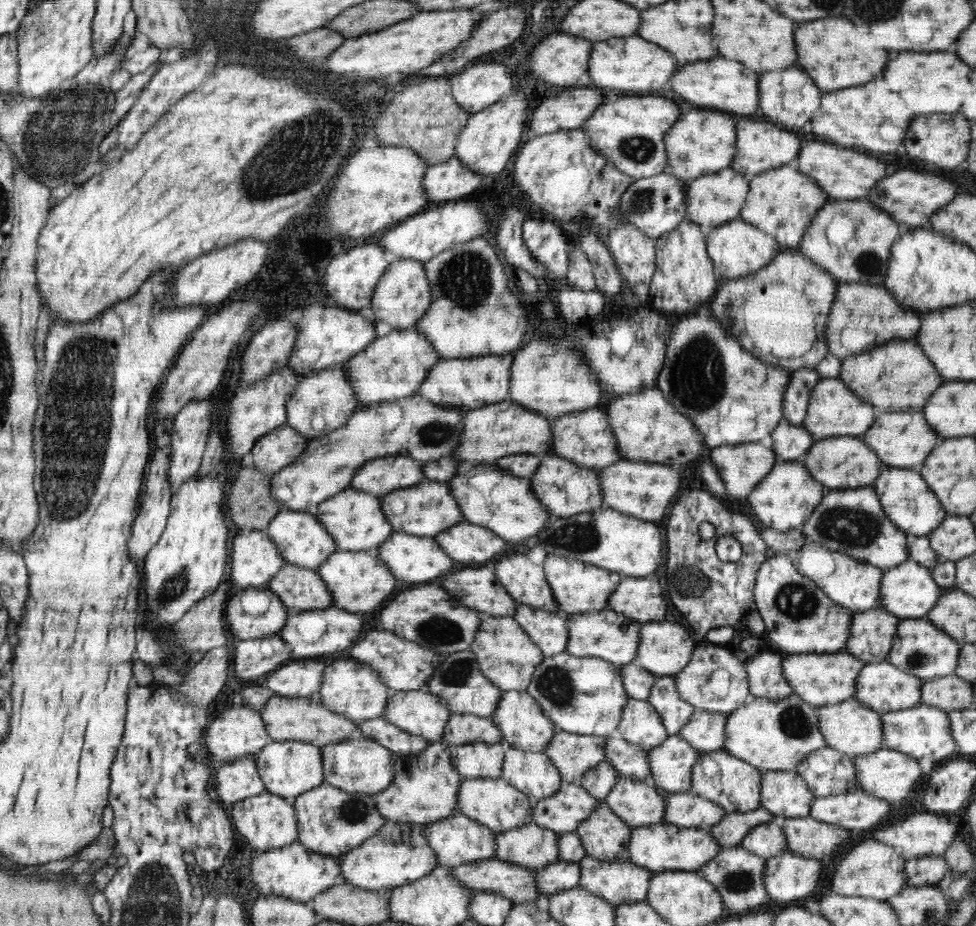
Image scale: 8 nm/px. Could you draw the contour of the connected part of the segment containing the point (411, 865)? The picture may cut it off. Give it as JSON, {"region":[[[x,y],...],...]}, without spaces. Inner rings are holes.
{"region":[[[386,822],[378,832],[350,850],[340,863],[341,881],[361,890],[390,892],[393,888],[413,883],[438,866],[436,853],[430,849],[420,825]]]}

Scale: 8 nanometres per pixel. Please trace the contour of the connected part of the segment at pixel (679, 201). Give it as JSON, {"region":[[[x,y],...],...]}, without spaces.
{"region":[[[669,172],[644,179],[635,179],[621,196],[620,213],[648,238],[657,239],[673,231],[687,218],[685,190],[688,182],[678,180]]]}

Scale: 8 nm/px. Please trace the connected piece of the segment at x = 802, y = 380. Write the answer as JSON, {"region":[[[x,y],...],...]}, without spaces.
{"region":[[[804,368],[794,372],[783,394],[783,418],[794,426],[801,425],[805,419],[812,388],[820,380],[816,368]]]}

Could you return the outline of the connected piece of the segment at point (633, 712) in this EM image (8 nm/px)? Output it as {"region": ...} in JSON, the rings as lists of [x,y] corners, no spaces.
{"region":[[[628,699],[617,730],[624,740],[646,751],[662,744],[669,737],[660,715],[647,700]]]}

